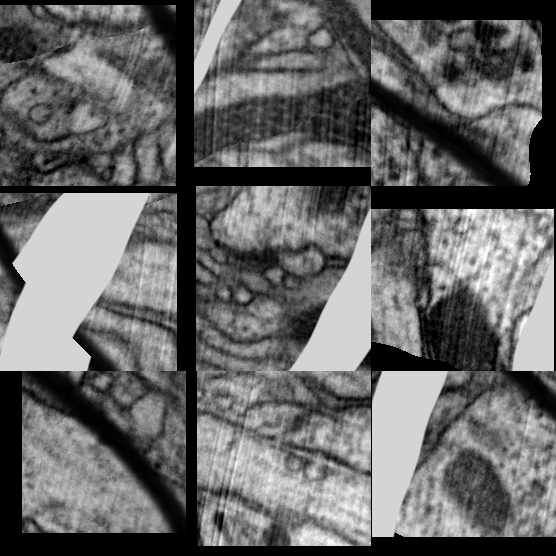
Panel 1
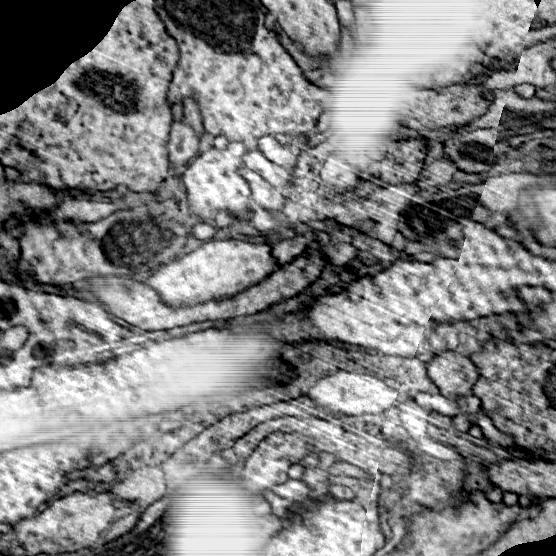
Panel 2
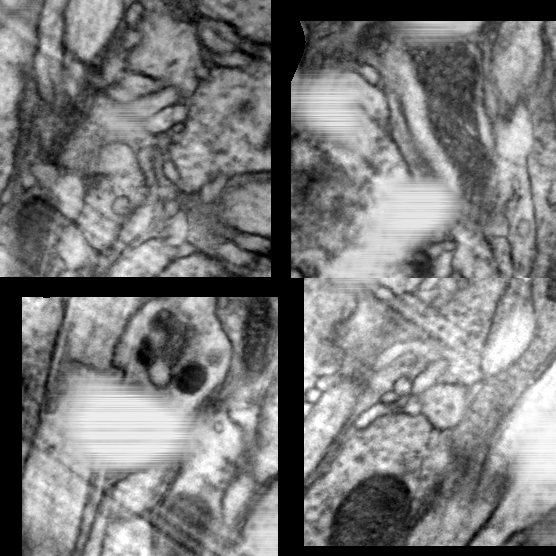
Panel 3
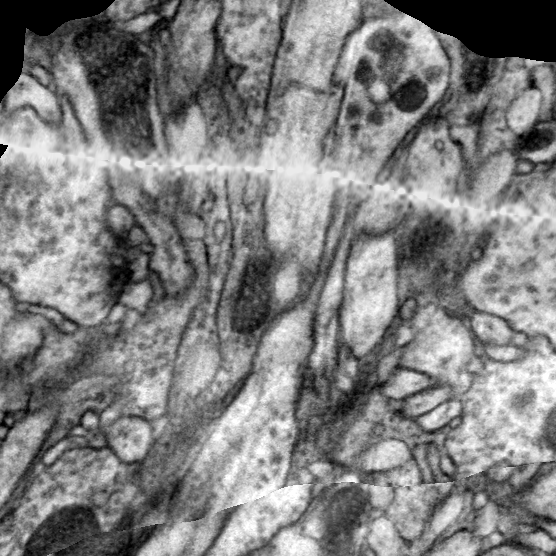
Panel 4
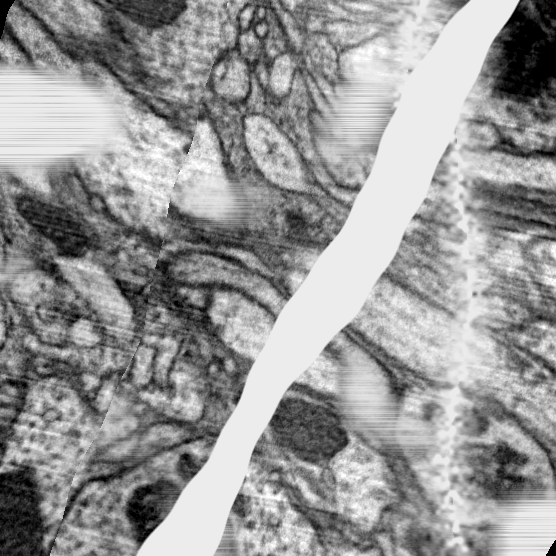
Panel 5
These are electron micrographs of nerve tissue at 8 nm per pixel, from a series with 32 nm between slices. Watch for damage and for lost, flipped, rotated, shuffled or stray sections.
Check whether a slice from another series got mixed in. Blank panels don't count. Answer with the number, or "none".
none

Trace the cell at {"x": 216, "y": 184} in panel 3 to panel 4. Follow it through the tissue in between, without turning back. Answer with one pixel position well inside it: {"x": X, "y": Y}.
{"x": 525, "y": 472}

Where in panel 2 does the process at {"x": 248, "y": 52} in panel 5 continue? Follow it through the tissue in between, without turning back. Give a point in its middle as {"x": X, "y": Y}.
{"x": 466, "y": 403}

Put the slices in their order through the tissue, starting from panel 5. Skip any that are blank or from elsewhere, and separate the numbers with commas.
5, 1, 2, 3, 4

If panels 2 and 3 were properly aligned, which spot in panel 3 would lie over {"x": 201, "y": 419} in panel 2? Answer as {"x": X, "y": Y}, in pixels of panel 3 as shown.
{"x": 547, "y": 223}

